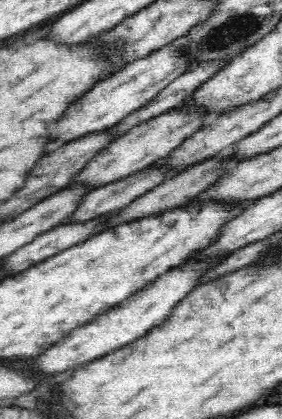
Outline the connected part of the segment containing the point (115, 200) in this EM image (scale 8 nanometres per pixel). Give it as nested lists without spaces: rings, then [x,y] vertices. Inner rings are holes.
[[[157,160],[140,172],[134,172],[122,180],[92,190],[84,196],[83,202],[75,208],[74,214],[62,223],[83,223],[119,211],[167,179],[164,163]]]

